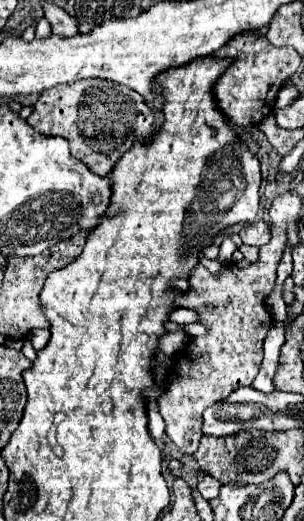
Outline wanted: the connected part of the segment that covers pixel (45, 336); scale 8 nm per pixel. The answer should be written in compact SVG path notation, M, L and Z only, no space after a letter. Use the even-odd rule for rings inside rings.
M35 330L35 332L31 332L31 334L27 336L27 340L29 340L31 346L39 352L39 350L45 348L47 342L49 342L49 330Z

